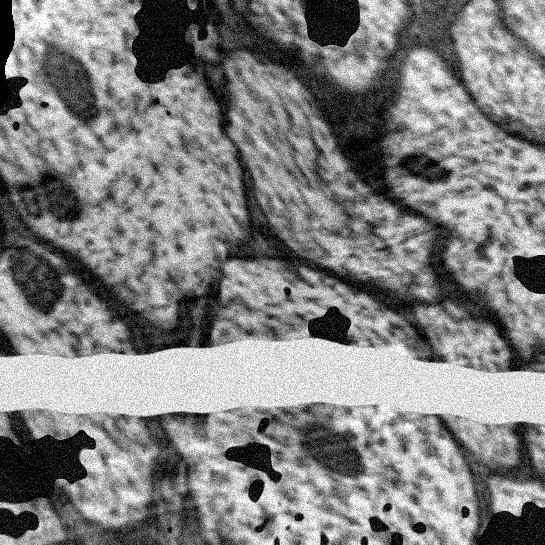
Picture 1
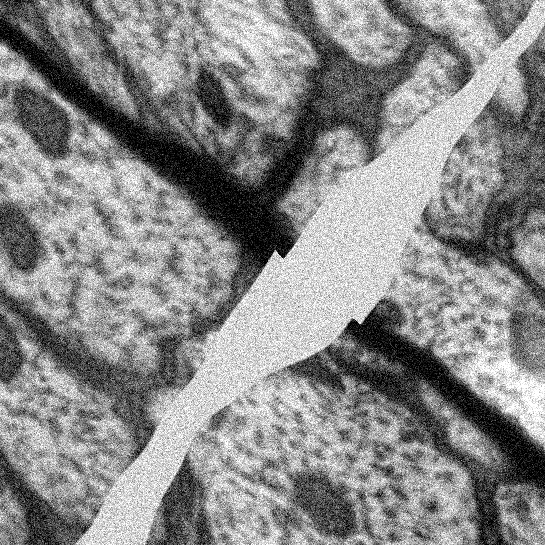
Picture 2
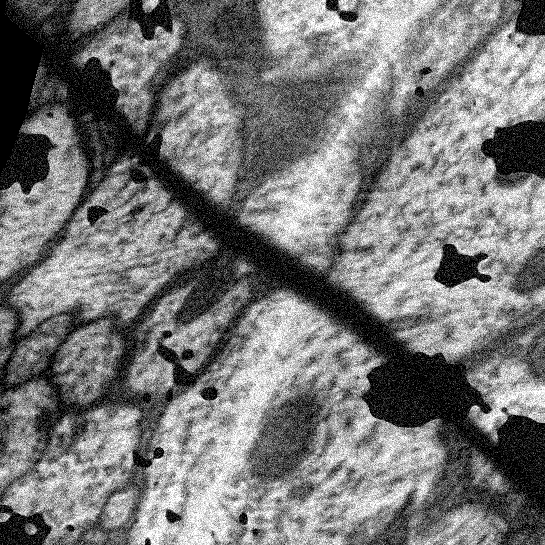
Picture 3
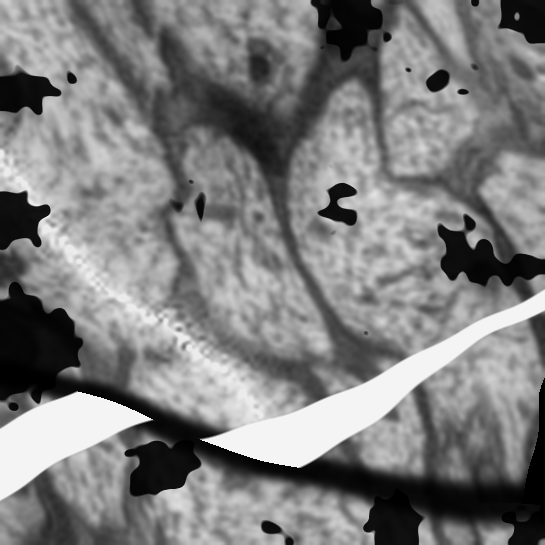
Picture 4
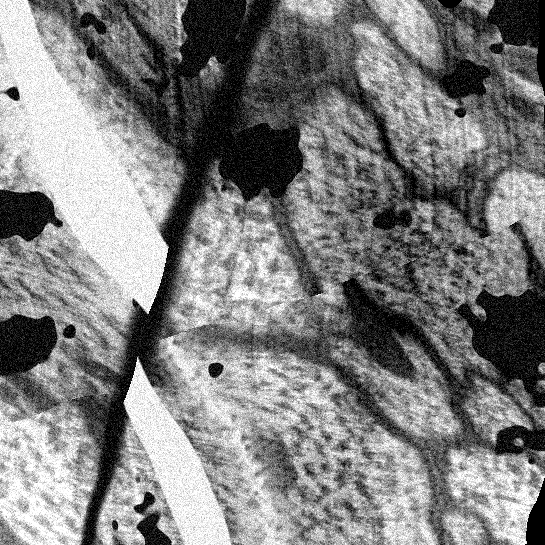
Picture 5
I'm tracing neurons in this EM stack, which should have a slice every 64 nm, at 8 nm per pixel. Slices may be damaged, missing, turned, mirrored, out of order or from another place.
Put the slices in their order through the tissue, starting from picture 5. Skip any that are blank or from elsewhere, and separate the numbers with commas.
5, 3, 4, 2, 1

